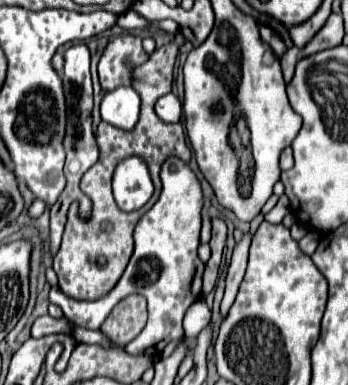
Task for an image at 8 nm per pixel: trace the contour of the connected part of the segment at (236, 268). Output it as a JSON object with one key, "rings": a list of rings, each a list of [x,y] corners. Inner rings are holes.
{"rings":[[[246,233],[244,239],[234,247],[234,253],[230,259],[230,267],[228,267],[228,275],[226,275],[226,291],[224,291],[224,299],[220,305],[220,317],[222,319],[228,315],[230,305],[234,303],[238,287],[242,283],[246,263],[248,263],[248,247],[250,247],[250,233]]]}

